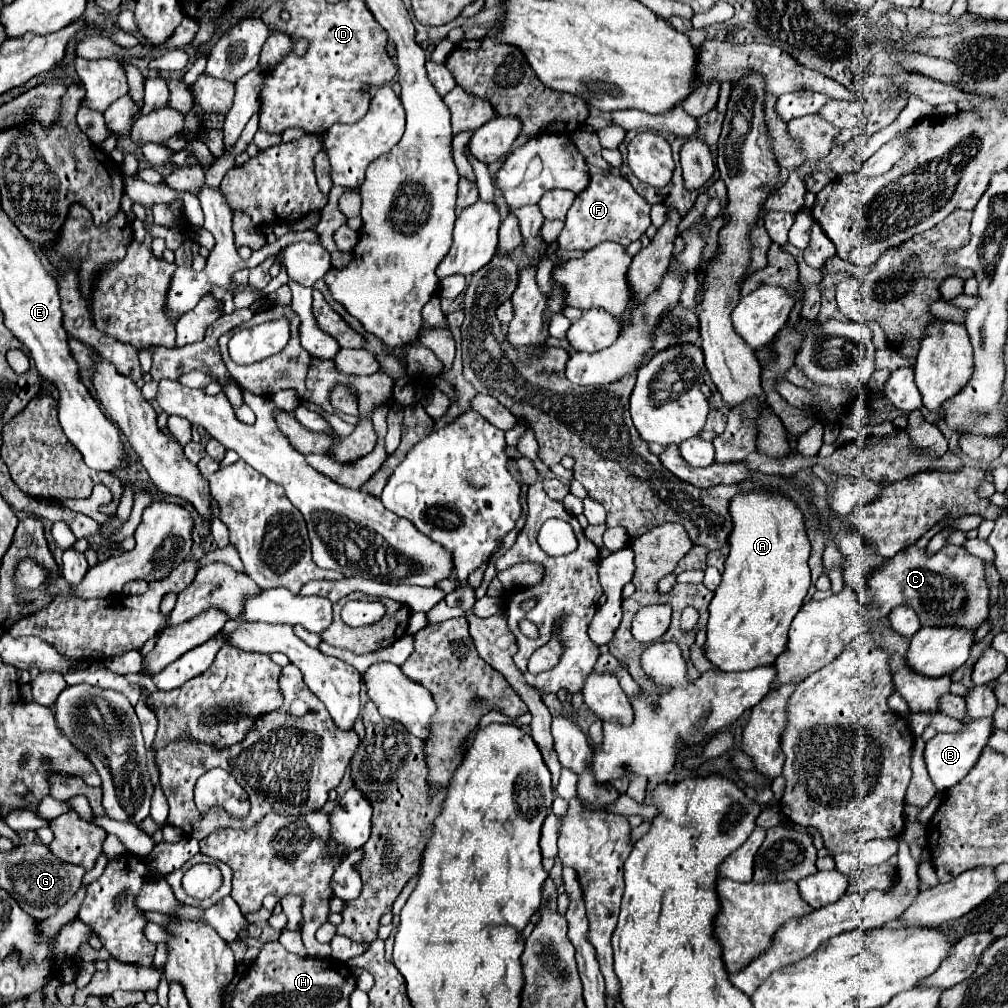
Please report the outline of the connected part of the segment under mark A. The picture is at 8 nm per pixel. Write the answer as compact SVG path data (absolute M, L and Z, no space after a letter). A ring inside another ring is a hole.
M750 491L748 495L738 495L732 499L730 503L730 515L732 515L732 523L734 523L734 529L730 533L730 555L726 559L726 569L722 573L722 583L720 587L714 591L714 599L710 601L708 605L708 611L710 611L710 619L708 619L708 627L706 627L706 643L704 643L704 655L706 659L720 671L750 671L750 669L756 669L756 667L762 667L762 665L772 665L776 661L776 657L782 655L782 651L786 651L786 643L788 643L788 629L790 629L790 623L792 619L796 617L796 613L800 611L802 607L802 601L808 593L808 587L810 587L810 569L806 565L808 561L808 555L810 555L810 543L808 543L808 537L804 533L804 523L802 523L802 511L790 501L790 499L784 499L782 495L774 495L772 491L760 491L760 493L754 493Z

